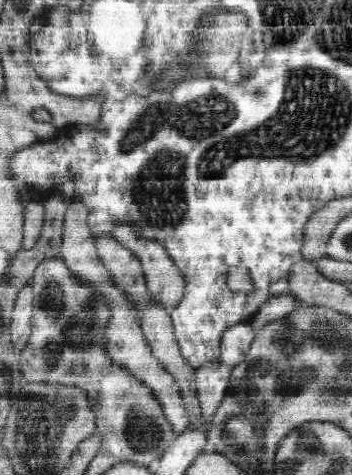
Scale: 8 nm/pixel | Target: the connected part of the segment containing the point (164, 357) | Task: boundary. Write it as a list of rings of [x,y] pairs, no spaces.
[[[150,300],[147,302],[147,307],[141,311],[140,316],[140,325],[144,337],[152,349],[152,354],[156,357],[158,363],[176,379],[180,387],[180,394],[183,398],[188,418],[190,419],[188,427],[201,428],[202,411],[199,407],[198,397],[196,396],[196,371],[188,365],[188,362],[180,352],[180,345],[174,335],[174,326],[172,325],[170,313],[161,305],[158,305],[157,302]]]

